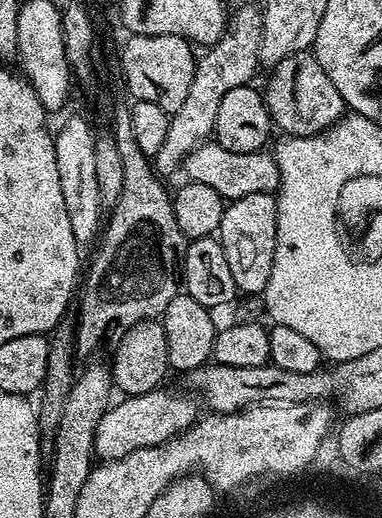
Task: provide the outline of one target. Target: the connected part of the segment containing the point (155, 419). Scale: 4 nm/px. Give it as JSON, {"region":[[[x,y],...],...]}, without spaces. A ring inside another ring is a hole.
{"region":[[[158,387],[149,393],[129,395],[118,403],[110,404],[93,429],[91,449],[98,453],[101,461],[114,461],[123,455],[131,455],[131,451],[139,451],[143,447],[162,445],[171,437],[185,432],[194,421],[198,420],[198,402],[185,393],[164,393]]]}

